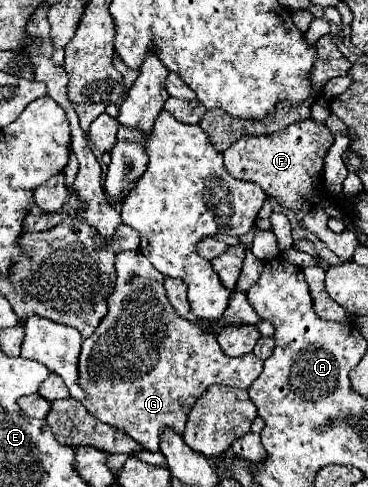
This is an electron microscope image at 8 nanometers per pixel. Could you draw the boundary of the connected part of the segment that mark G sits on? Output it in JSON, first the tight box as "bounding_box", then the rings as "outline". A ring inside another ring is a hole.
{"bounding_box":[78,250,264,452],"outline":[[[122,250],[122,252],[116,254],[116,276],[118,276],[118,278],[116,278],[114,292],[112,292],[110,298],[108,298],[108,314],[102,318],[100,326],[96,328],[96,332],[94,332],[90,338],[86,338],[86,340],[82,342],[82,354],[80,354],[80,366],[78,366],[78,370],[80,370],[80,380],[78,380],[78,382],[80,382],[80,386],[86,390],[86,402],[82,402],[82,404],[84,404],[84,408],[86,408],[94,418],[98,418],[98,420],[104,422],[104,424],[112,424],[114,428],[126,432],[126,434],[128,434],[130,438],[134,438],[144,450],[158,452],[158,450],[160,450],[160,438],[162,438],[164,430],[170,428],[170,430],[174,430],[176,434],[182,434],[184,428],[186,428],[186,420],[188,420],[188,414],[190,414],[194,402],[198,402],[198,398],[200,398],[210,386],[214,386],[214,384],[224,384],[224,386],[248,388],[248,386],[260,376],[264,362],[262,362],[260,358],[256,358],[254,354],[246,354],[246,356],[238,356],[238,358],[226,356],[226,354],[222,352],[222,348],[220,348],[220,344],[218,344],[214,332],[210,334],[210,332],[204,330],[200,324],[192,324],[192,322],[188,322],[188,320],[184,320],[184,318],[178,318],[176,312],[174,312],[174,308],[170,306],[166,294],[164,294],[164,278],[166,278],[166,276],[164,276],[162,272],[154,270],[154,266],[150,266],[150,260],[142,258],[142,254],[138,254],[138,250]]]}

